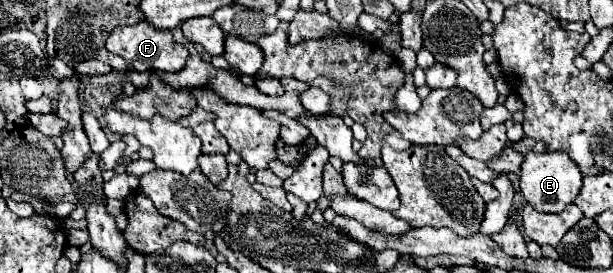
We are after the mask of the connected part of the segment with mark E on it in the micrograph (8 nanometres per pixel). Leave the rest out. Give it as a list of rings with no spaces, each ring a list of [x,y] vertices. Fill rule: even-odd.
[[[529,152],[521,166],[521,194],[539,212],[561,212],[581,190],[581,170],[565,152]]]

